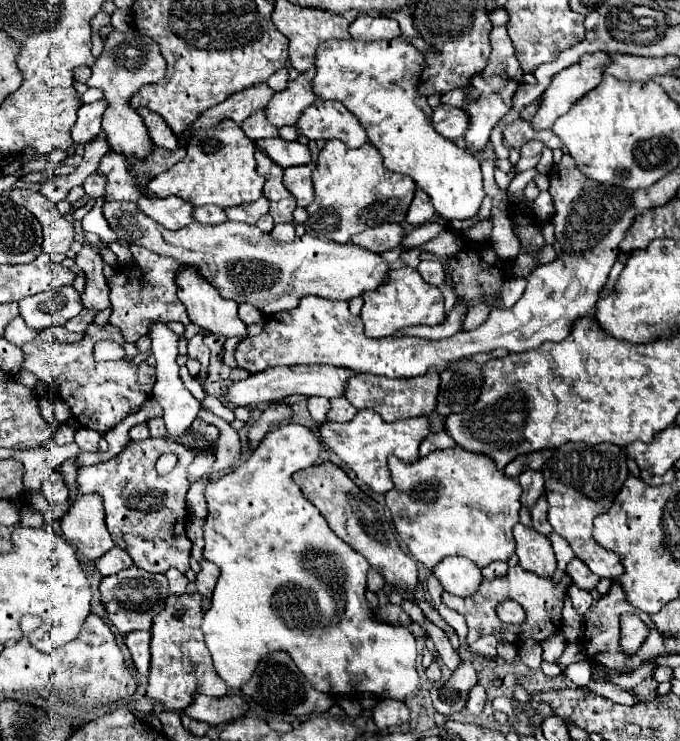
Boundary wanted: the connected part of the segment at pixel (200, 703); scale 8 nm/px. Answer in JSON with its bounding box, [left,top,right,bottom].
[184,695,248,725]

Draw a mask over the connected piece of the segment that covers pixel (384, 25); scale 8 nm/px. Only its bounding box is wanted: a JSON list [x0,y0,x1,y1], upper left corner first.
[350,15,400,41]

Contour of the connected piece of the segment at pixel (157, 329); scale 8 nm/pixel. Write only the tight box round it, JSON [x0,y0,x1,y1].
[150,323,202,437]

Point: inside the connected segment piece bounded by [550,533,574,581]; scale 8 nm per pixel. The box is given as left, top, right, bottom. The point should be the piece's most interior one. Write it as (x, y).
(563, 552)

